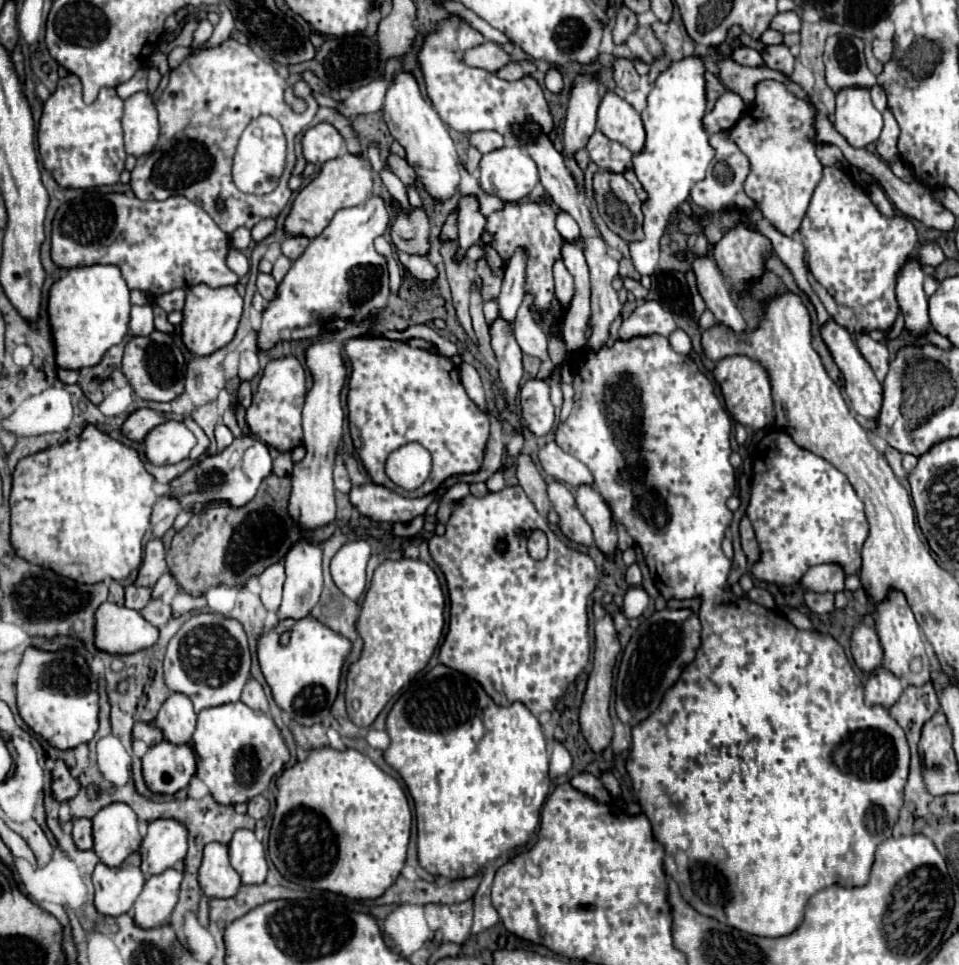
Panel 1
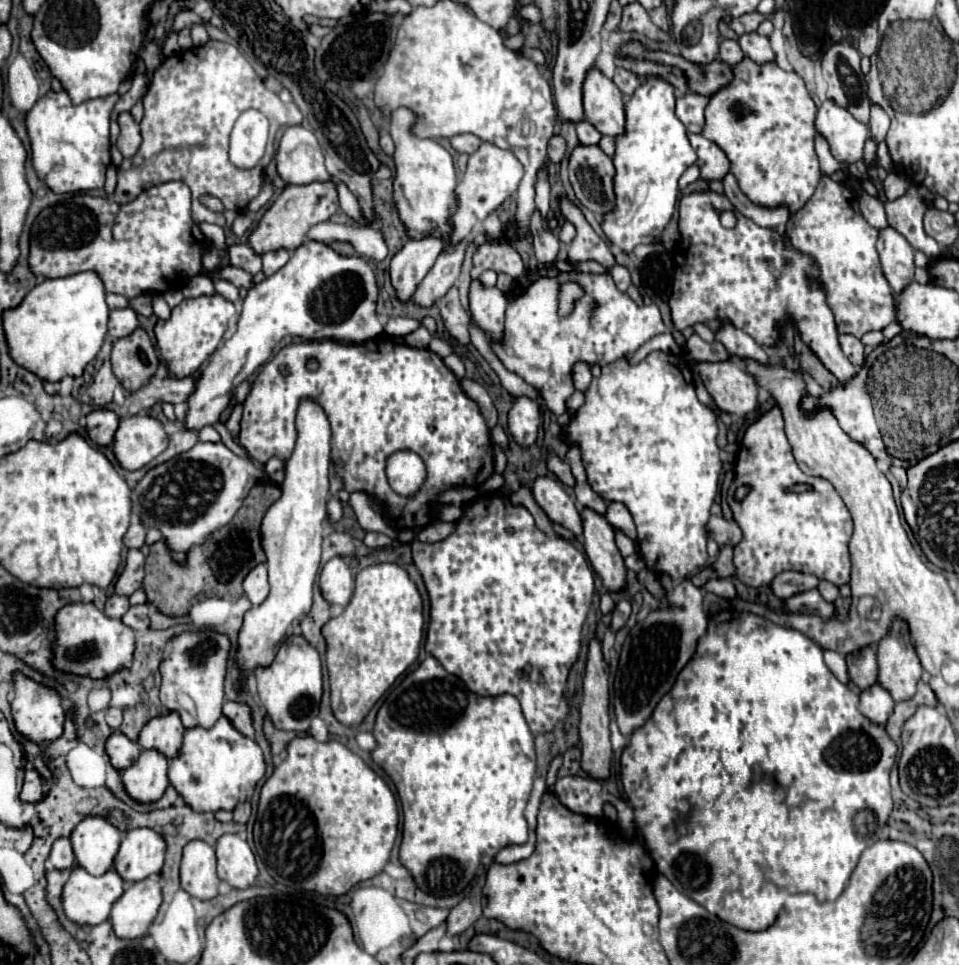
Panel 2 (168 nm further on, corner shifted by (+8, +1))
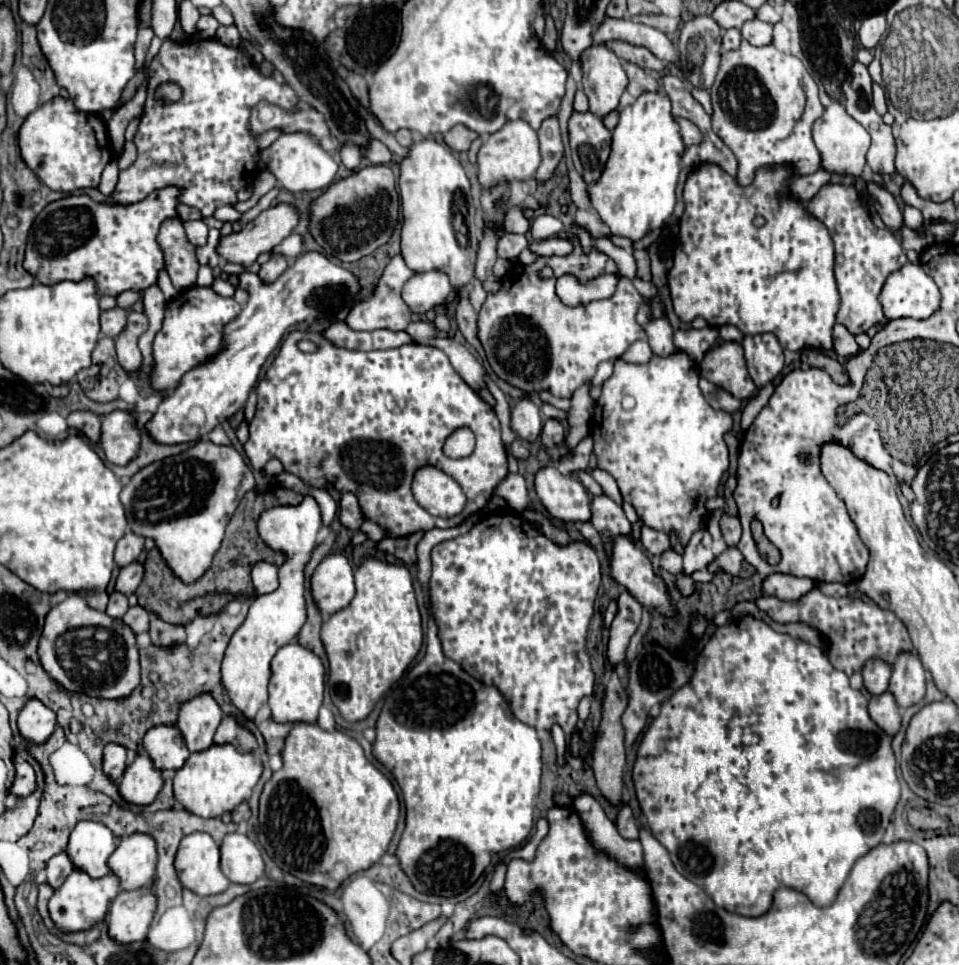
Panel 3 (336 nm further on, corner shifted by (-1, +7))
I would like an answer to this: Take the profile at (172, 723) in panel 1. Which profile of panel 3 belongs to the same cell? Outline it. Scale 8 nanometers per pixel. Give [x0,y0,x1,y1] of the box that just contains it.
[144,725,190,769]

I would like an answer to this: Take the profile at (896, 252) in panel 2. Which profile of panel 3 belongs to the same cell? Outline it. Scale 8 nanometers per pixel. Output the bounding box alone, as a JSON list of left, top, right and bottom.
[868,183,904,237]

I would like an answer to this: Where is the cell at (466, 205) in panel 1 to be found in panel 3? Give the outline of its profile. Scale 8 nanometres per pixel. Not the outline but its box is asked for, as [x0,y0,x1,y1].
[404,271,450,313]

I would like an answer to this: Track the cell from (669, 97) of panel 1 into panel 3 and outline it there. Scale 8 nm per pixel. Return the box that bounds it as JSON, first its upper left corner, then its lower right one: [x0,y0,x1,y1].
[588,91,686,241]

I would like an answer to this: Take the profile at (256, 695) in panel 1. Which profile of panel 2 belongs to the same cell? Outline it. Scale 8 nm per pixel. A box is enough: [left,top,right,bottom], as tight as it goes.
[223,701,253,737]

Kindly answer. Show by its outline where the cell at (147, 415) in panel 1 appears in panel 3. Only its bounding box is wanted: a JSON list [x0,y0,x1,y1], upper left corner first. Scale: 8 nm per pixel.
[68,411,102,443]

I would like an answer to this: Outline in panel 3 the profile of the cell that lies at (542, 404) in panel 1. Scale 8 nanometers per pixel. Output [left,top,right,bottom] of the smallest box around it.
[512,397,542,441]

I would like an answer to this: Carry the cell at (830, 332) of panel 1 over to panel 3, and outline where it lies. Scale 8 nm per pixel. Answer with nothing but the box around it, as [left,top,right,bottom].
[668,163,840,351]

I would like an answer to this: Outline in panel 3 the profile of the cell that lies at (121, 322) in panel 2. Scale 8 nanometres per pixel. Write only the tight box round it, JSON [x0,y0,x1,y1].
[100,307,128,339]

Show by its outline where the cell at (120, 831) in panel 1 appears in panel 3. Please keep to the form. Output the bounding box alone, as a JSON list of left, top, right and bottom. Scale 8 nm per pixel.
[66,821,118,877]

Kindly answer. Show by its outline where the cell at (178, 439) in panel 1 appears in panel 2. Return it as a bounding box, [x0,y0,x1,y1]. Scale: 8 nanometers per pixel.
[111,415,167,471]

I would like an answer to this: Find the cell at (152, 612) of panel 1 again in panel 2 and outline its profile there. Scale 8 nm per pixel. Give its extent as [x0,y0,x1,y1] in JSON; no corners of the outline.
[121,605,149,631]

